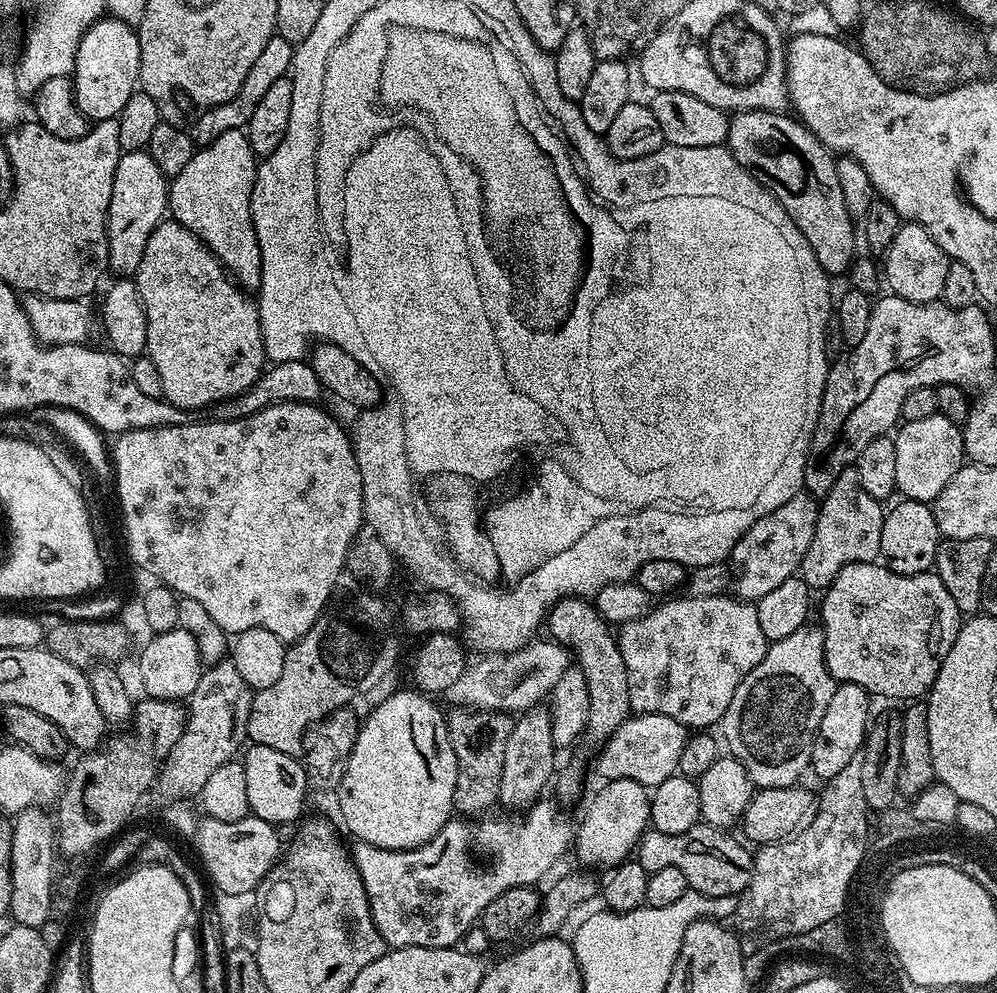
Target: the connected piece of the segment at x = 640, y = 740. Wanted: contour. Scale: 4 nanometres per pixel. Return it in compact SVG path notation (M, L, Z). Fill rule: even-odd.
M641 712L633 714L614 730L614 734L603 745L600 757L596 760L596 772L601 781L630 778L643 788L654 789L666 778L677 775L680 767L678 758L682 758L682 748L686 746L690 732L682 722L666 718L662 714Z

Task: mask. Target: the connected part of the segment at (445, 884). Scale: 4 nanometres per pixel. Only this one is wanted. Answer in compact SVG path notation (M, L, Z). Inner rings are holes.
M541 798L517 820L512 814L508 817L484 814L476 819L449 818L430 842L417 848L390 850L373 844L353 843L350 848L352 861L362 878L362 886L366 886L374 926L378 926L378 934L382 934L385 945L392 948L459 945L498 894L511 888L539 885L539 880L555 866L556 860L562 859L567 852L569 855L574 844L574 824L560 813L561 805L556 804Z

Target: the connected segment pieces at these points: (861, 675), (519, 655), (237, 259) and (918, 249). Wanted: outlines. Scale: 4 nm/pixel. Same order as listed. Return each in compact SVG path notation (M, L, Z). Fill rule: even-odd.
M880 562L851 564L843 568L834 578L834 582L823 589L822 596L824 596L824 601L821 604L819 601L818 604L818 612L820 608L818 623L824 630L824 657L826 658L826 666L837 682L862 686L862 690L866 690L873 697L885 696L888 700L916 702L921 698L927 697L928 691L932 689L934 678L938 678L938 670L942 666L946 654L950 654L950 646L954 646L954 638L958 638L958 630L962 623L960 607L954 602L954 598L950 598L950 590L946 590L946 586L942 586L942 578L936 575L935 571L929 570L919 572L913 576L903 576L894 570L890 570Z
M551 638L540 639L533 639L513 652L481 655L477 664L469 663L465 667L462 678L450 686L446 699L452 704L480 708L482 712L507 714L523 714L547 701L551 697L552 687L570 666L570 652Z
M226 130L222 138L214 138L214 142L193 151L190 163L182 169L182 174L171 177L168 189L168 212L171 219L194 233L245 290L259 289L262 278L262 250L258 246L252 221L252 191L257 163L258 157L250 146L247 131Z
M904 222L894 234L888 251L883 253L882 276L891 295L901 296L906 302L931 304L940 300L949 263L948 255L940 249L938 242L934 242L934 238L930 238L927 228L915 222Z

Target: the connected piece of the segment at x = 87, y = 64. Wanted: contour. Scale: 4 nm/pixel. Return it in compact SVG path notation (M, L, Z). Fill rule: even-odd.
M100 18L90 25L80 39L76 51L76 65L72 68L72 85L76 95L78 110L90 122L101 120L115 120L119 117L122 106L130 99L130 94L137 91L140 78L140 38L137 29L131 24L124 24L121 20Z

